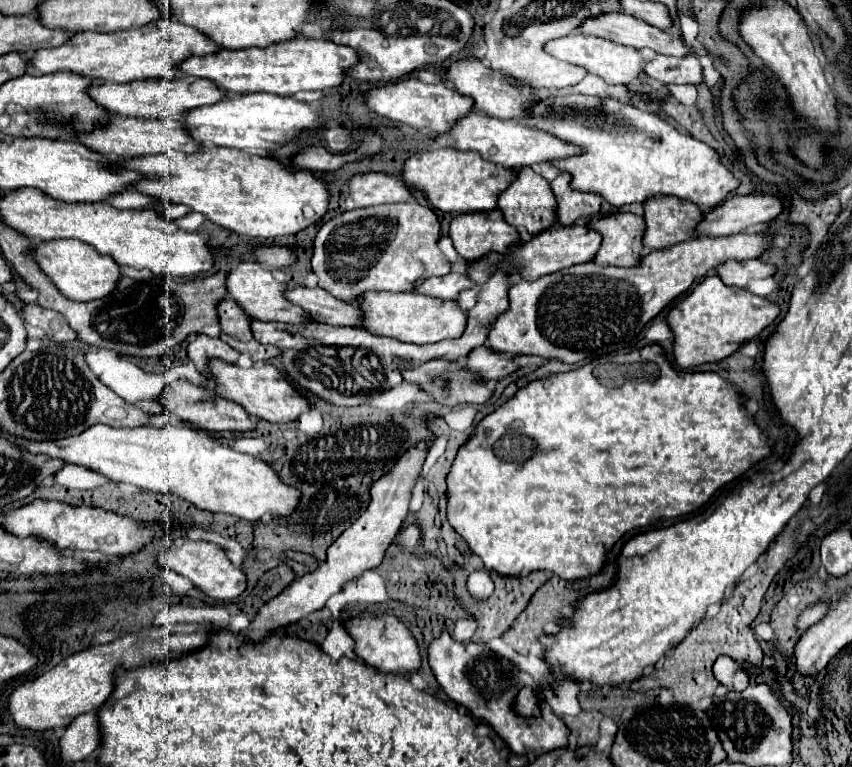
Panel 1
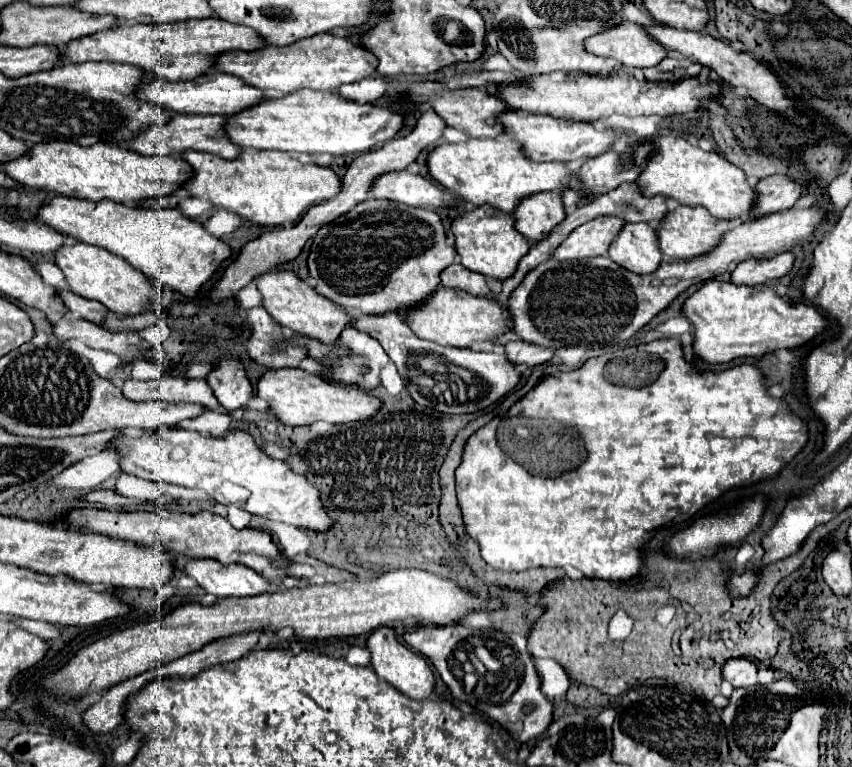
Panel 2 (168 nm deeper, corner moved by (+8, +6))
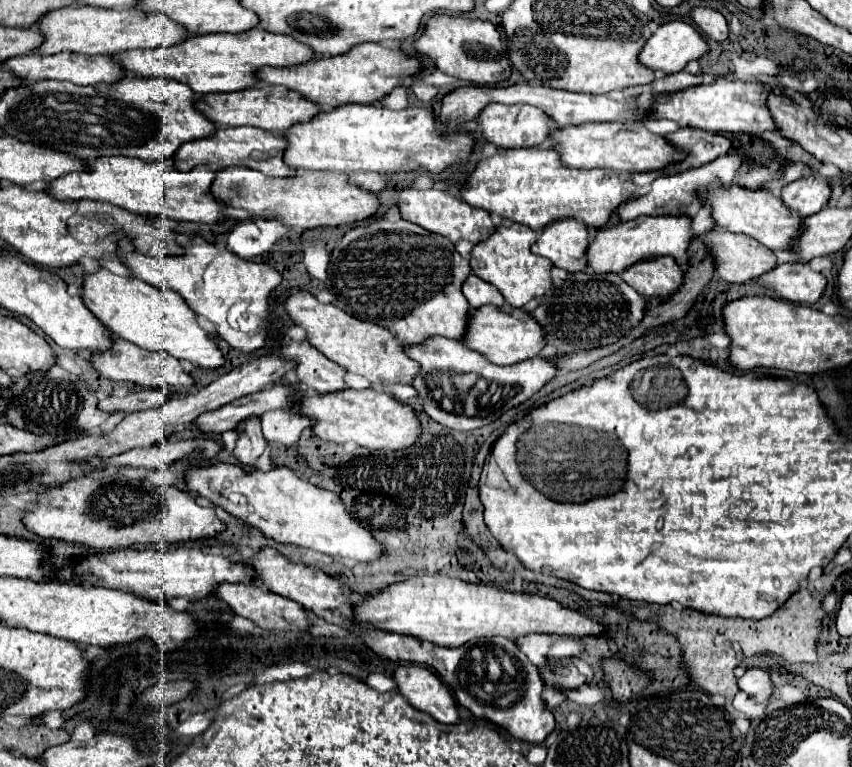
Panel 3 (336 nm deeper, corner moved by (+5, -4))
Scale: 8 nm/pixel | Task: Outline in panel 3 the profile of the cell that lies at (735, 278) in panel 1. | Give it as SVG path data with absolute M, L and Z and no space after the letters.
M807 263L779 265L759 277L759 283L771 285L779 297L793 303L817 303L827 287L827 279Z

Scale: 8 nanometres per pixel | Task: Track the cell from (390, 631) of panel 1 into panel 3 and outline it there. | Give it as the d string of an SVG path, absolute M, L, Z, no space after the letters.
M401 665L395 671L395 681L399 685L399 693L419 711L429 713L445 725L459 723L459 713L451 691L427 667Z

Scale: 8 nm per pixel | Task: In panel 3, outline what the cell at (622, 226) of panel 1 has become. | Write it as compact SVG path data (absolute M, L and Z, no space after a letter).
M671 257L649 259L631 265L621 273L623 281L629 283L643 297L661 297L667 299L683 285L683 267Z

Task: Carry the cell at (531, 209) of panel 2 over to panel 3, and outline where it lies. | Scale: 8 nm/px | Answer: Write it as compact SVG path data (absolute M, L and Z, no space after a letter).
M563 219L547 225L539 233L539 241L531 247L531 251L535 255L551 259L553 265L559 269L577 273L587 269L585 253L587 253L589 241L591 241L591 235L587 231L587 225L575 219Z

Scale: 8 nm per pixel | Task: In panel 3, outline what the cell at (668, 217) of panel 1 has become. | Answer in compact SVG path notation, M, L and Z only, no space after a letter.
M715 229L699 239L713 247L717 275L729 283L749 283L777 267L775 253L747 235Z

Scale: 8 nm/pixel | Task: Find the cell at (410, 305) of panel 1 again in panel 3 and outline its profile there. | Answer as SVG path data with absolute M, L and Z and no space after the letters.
M505 303L501 307L485 305L477 309L471 315L463 343L485 355L495 365L515 365L537 357L545 347L545 335L543 335L543 327L539 327L537 319L529 311L515 309L509 303Z

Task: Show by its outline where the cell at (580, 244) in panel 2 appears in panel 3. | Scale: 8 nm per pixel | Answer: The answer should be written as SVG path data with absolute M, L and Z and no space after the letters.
M641 215L633 221L601 229L587 249L587 261L595 273L621 273L627 267L639 263L641 259L655 259L665 255L673 257L679 265L689 265L689 247L693 239L695 233L691 229L689 215L663 215L663 217Z

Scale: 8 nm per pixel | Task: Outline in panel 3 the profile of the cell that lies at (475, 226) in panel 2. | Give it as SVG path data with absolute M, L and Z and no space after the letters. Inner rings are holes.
M513 223L511 227L497 227L497 231L483 243L473 247L473 259L471 267L475 275L481 279L493 283L505 297L505 301L513 307L523 307L531 299L545 295L547 291L553 289L553 279L551 279L551 269L553 263L545 257L533 255L531 245L537 241L537 233L529 227L523 227L519 223ZM483 261L487 267L477 267L477 263Z

